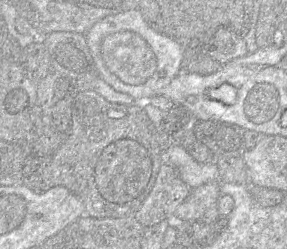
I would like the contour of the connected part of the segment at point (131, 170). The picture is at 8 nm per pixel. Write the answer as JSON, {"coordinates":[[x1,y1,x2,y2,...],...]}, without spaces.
{"coordinates":[[80,91,73,103,72,126,69,135,64,140,61,147,51,157,49,165,45,170,35,178,25,178,22,173,22,183,37,193,43,193,54,186,64,186,74,193,84,204,85,215,93,218,124,218,131,217,138,211,143,201,152,190,159,169,164,163,164,151,162,149,162,139,158,136,158,132,153,122,148,117,146,111,142,107,142,103,134,104,118,104,106,100,100,94,94,91]]}

